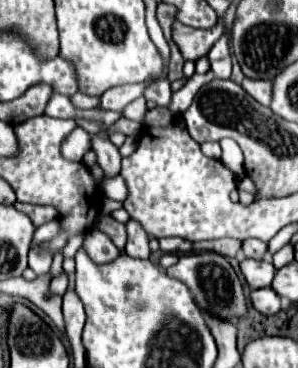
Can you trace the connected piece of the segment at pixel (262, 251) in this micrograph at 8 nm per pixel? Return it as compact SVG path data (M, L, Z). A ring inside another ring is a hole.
M249 238L243 242L243 256L263 260L267 258L267 242L261 242L257 238Z

